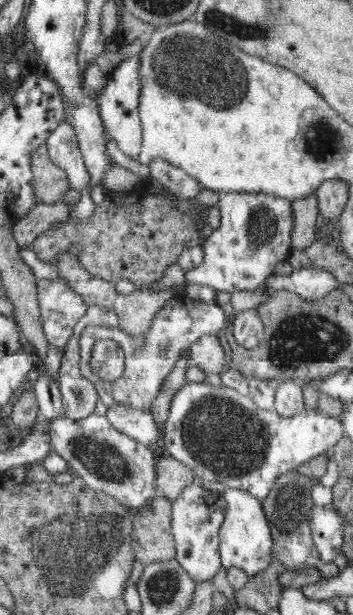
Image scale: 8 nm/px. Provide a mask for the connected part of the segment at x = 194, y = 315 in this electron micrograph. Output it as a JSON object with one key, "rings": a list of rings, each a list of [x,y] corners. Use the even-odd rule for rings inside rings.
{"rings":[[[186,293],[174,296],[166,301],[162,309],[150,321],[150,327],[142,335],[133,335],[124,329],[115,328],[107,331],[104,325],[86,327],[79,345],[81,348],[82,374],[95,386],[99,400],[106,407],[113,404],[125,404],[141,410],[152,410],[154,401],[161,391],[162,385],[174,371],[180,359],[186,358],[191,346],[205,336],[222,338],[226,327],[226,311],[217,304],[195,301]],[[101,340],[116,341],[125,354],[125,367],[119,379],[105,381],[92,368],[92,353],[95,344]]]}

